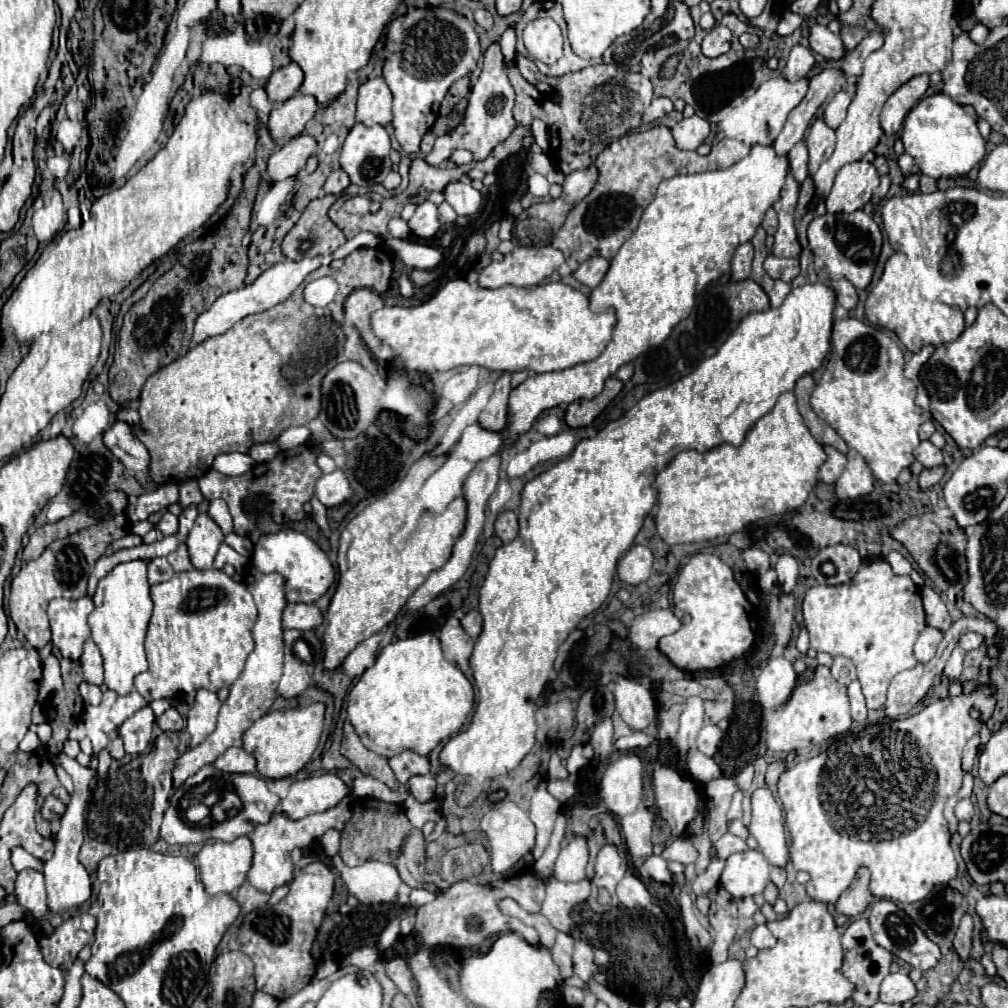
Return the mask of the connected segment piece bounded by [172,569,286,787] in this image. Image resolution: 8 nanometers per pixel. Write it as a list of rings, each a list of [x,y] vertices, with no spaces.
[[[250,569],[244,577],[244,583],[250,589],[250,593],[256,601],[256,607],[258,607],[258,619],[256,619],[254,629],[252,629],[254,651],[248,655],[244,671],[240,673],[240,677],[230,687],[230,695],[222,705],[214,733],[208,735],[206,741],[188,749],[184,755],[180,755],[176,759],[174,769],[172,769],[174,787],[180,787],[190,775],[198,773],[204,765],[214,763],[218,755],[222,755],[228,747],[232,747],[234,741],[238,741],[242,737],[242,733],[272,707],[272,703],[278,695],[276,689],[278,689],[278,681],[280,681],[280,675],[282,675],[282,661],[284,661],[284,641],[282,641],[282,623],[280,623],[282,611],[286,607],[284,581],[282,581],[282,577],[278,577],[278,573],[264,575],[264,573]]]

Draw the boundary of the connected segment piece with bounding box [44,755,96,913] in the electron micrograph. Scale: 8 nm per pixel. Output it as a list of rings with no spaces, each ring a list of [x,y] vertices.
[[[60,755],[60,763],[70,773],[70,777],[74,781],[74,793],[72,793],[72,801],[68,803],[66,813],[62,815],[62,825],[60,825],[60,831],[56,835],[54,855],[52,855],[50,861],[44,863],[44,877],[46,877],[46,891],[48,891],[48,909],[52,913],[64,913],[64,911],[70,911],[72,907],[82,905],[84,901],[90,899],[90,891],[92,891],[90,875],[84,869],[84,865],[78,861],[78,851],[80,851],[82,835],[84,835],[82,829],[84,829],[84,809],[86,809],[88,785],[96,777],[96,769],[84,767],[76,759],[70,759],[70,757],[64,757],[64,755]]]

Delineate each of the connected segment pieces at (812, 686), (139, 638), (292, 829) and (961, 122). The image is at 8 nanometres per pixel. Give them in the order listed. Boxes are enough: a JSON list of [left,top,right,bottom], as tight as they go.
[[760,665,850,753],[88,561,152,695],[248,799,352,893],[902,93,986,179]]

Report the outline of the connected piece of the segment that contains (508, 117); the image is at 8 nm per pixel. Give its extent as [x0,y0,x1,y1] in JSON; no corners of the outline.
[424,41,516,165]

